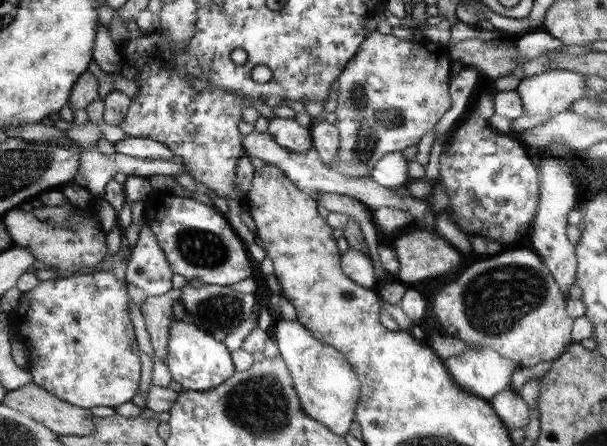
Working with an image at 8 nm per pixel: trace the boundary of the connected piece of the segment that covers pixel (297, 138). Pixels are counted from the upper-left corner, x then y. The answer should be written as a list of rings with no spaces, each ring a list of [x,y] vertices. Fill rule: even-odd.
[[[274,117],[268,121],[268,134],[271,134],[280,146],[297,153],[306,153],[313,148],[311,129],[300,125],[296,119]]]

